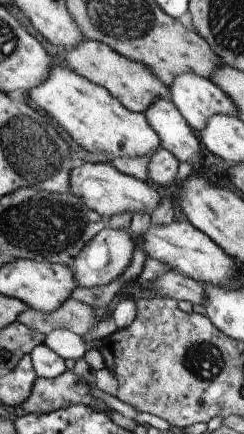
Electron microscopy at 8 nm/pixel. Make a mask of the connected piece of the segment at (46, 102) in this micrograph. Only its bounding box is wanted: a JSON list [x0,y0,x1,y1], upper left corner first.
[26,62,160,158]

